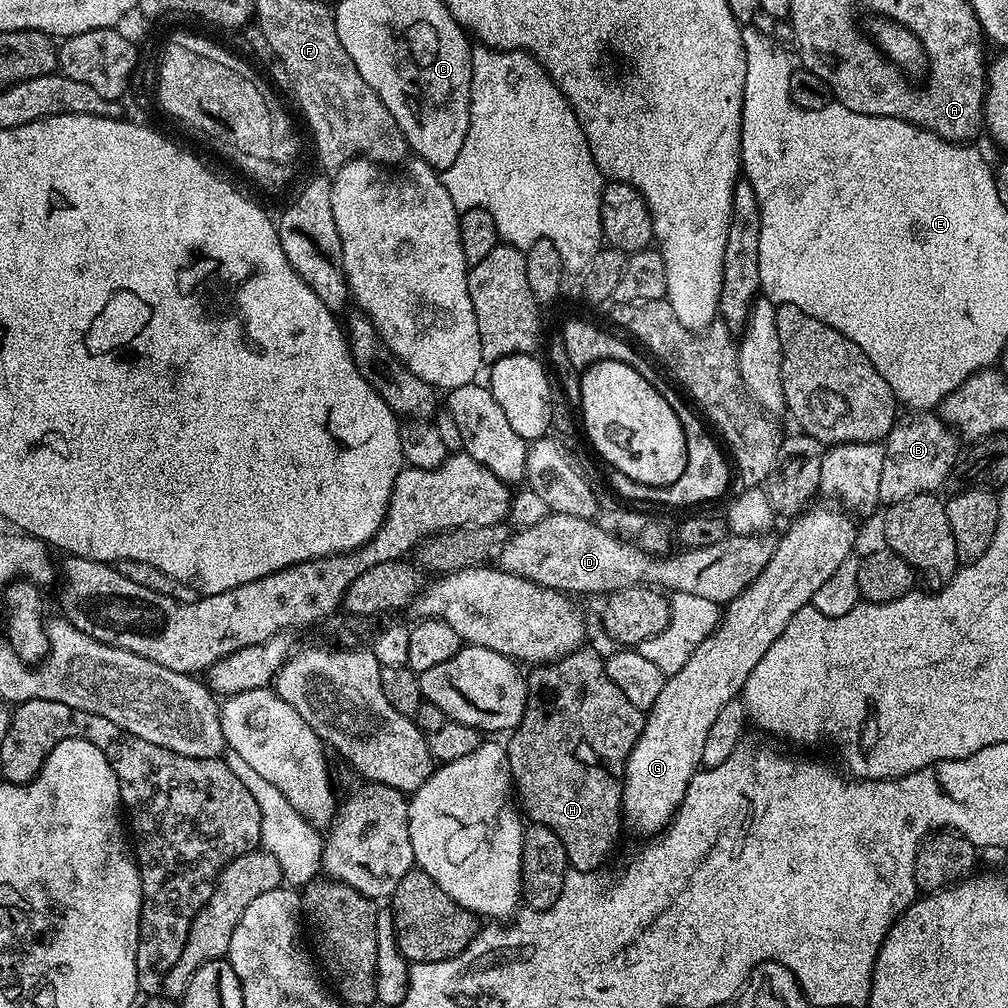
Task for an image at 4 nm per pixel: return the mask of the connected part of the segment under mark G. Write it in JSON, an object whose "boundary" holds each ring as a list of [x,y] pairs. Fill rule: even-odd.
{"boundary":[[[843,507],[836,508],[816,508],[805,510],[791,521],[792,524],[781,535],[776,542],[776,549],[770,558],[770,562],[766,562],[766,568],[758,574],[758,578],[754,578],[754,582],[750,582],[750,586],[746,586],[746,590],[742,590],[726,607],[723,609],[720,622],[716,629],[707,636],[699,646],[694,649],[688,656],[684,657],[684,665],[682,670],[671,673],[665,679],[662,686],[662,694],[658,694],[658,702],[652,708],[649,708],[644,718],[644,729],[638,738],[638,742],[634,746],[634,750],[630,750],[630,758],[626,762],[626,770],[624,771],[624,810],[622,820],[625,825],[628,824],[636,832],[656,832],[652,834],[663,833],[664,829],[672,823],[673,816],[680,808],[682,798],[686,794],[686,790],[692,781],[692,775],[701,767],[700,759],[702,758],[702,749],[706,747],[706,734],[710,734],[710,726],[714,726],[714,718],[718,718],[718,710],[722,710],[722,706],[726,706],[726,702],[737,699],[744,691],[744,684],[750,678],[750,674],[754,670],[754,666],[758,666],[758,662],[762,662],[762,654],[766,654],[766,650],[770,650],[770,646],[774,646],[774,642],[782,634],[782,630],[786,630],[786,626],[790,622],[790,618],[794,618],[794,614],[798,610],[809,607],[812,602],[812,596],[818,590],[818,586],[822,586],[822,582],[826,582],[826,578],[830,578],[830,574],[834,574],[834,570],[838,570],[838,566],[842,566],[842,562],[846,562],[848,556],[853,555],[856,544],[856,524],[857,521]]]}

